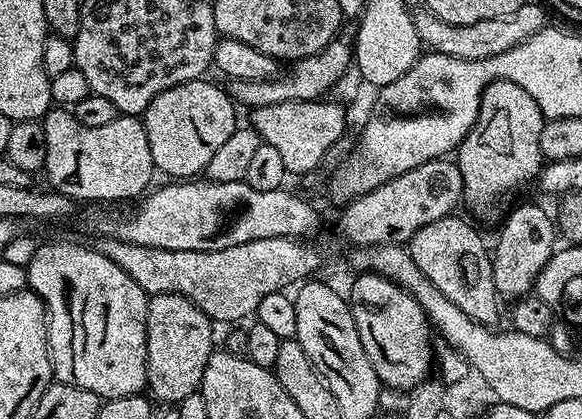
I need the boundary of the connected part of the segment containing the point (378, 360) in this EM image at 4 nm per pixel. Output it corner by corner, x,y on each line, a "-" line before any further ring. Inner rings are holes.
360,273
355,278
350,306
354,325
358,325
358,337
362,337
362,349
366,349
366,357
370,357
370,365
374,365
374,373
385,388
408,393
425,382
432,371
434,331
428,315
416,298
394,281
371,273

